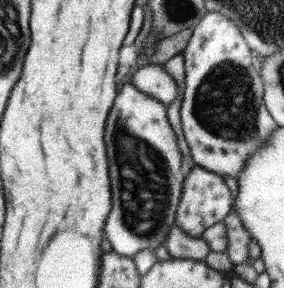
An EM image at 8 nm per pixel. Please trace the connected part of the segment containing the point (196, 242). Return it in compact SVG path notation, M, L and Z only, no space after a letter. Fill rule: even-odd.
M175 223L171 225L162 246L171 258L203 260L209 251L208 245L201 238L187 236Z

